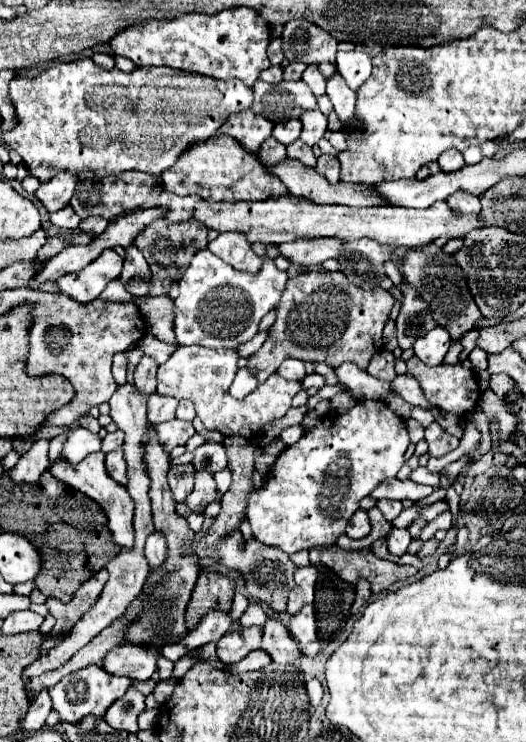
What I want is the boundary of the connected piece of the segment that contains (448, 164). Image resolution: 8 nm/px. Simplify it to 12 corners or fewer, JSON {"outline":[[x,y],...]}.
{"outline":[[447,149],[439,155],[441,171],[453,173],[465,167],[463,153]]}

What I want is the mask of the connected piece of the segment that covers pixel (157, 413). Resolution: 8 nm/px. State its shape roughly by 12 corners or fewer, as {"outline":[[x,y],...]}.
{"outline":[[151,395],[147,419],[151,425],[175,417],[175,397]]}

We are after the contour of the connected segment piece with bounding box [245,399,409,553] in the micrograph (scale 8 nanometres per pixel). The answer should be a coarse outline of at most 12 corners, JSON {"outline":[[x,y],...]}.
{"outline":[[385,401],[329,413],[247,497],[255,539],[333,545],[405,463]]}

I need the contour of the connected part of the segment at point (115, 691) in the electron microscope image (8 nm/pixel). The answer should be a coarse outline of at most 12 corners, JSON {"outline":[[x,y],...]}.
{"outline":[[87,665],[49,689],[61,721],[103,717],[131,681]]}

